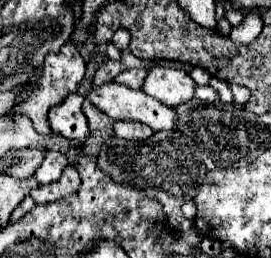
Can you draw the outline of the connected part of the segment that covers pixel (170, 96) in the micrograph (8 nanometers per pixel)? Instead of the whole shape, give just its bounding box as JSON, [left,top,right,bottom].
[141,67,195,107]

